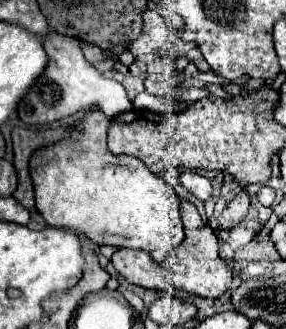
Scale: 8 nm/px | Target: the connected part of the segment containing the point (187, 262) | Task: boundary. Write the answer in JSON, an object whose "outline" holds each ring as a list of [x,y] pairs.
{"outline":[[[183,206],[183,224],[185,224],[185,240],[179,248],[167,254],[163,264],[151,260],[151,256],[143,250],[115,250],[111,262],[115,270],[133,286],[149,288],[149,290],[185,290],[197,294],[201,298],[219,298],[231,286],[233,272],[227,264],[219,258],[219,244],[215,232],[201,220],[195,206]]]}

